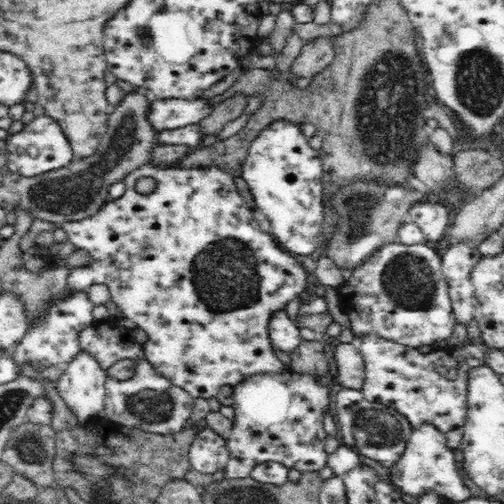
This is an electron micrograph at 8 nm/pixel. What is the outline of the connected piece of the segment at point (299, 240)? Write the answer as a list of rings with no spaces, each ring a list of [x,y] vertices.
[[[284,122],[275,123],[272,127],[262,130],[259,136],[253,141],[249,148],[249,156],[242,166],[240,172],[246,179],[252,195],[254,195],[255,206],[270,221],[271,235],[275,242],[284,244],[280,246],[289,255],[300,254],[300,256],[310,256],[312,252],[318,252],[321,232],[324,227],[324,214],[326,208],[322,204],[324,193],[323,170],[319,152],[312,149],[308,144],[308,139],[300,131],[299,126],[290,125]]]

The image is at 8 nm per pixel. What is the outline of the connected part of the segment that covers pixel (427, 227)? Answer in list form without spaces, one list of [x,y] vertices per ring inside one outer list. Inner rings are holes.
[[[436,202],[417,203],[410,217],[429,241],[439,240],[448,224],[448,209]]]

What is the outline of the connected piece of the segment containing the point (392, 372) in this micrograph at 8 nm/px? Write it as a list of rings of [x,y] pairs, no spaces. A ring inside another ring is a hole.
[[[482,337],[478,342],[466,342],[423,354],[412,348],[382,338],[364,338],[358,346],[365,363],[366,380],[362,392],[373,403],[392,407],[410,419],[414,428],[421,422],[432,422],[444,431],[450,451],[460,450],[464,428],[468,424],[468,394],[470,374],[476,368],[486,367],[496,348]]]

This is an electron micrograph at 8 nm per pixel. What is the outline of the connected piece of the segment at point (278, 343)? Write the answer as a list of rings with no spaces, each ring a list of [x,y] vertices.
[[[285,307],[274,309],[268,321],[267,333],[274,348],[290,352],[301,341],[299,328]]]

